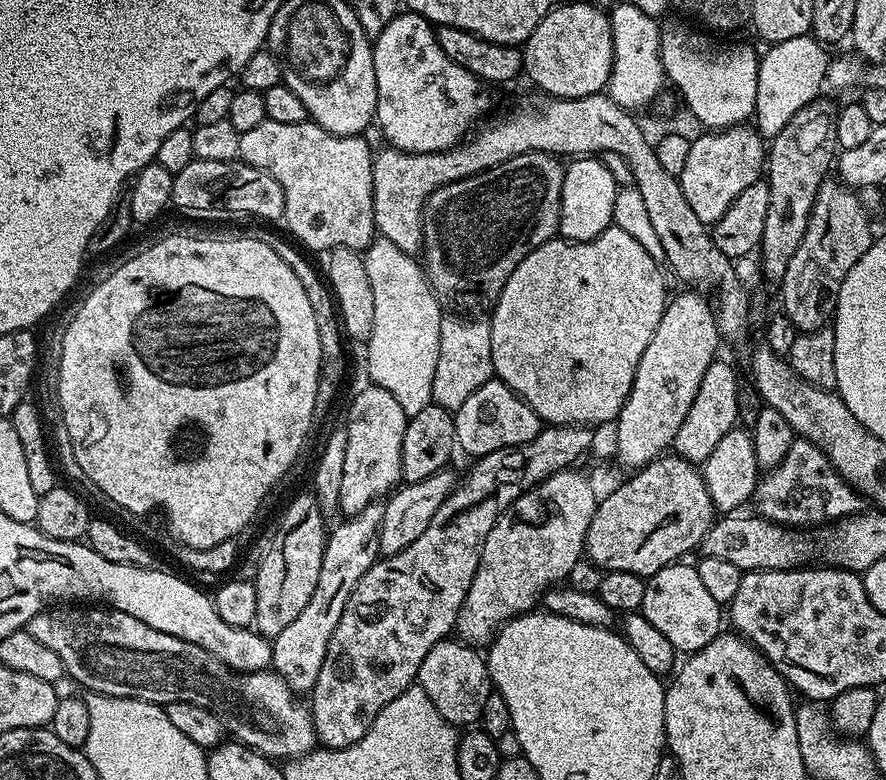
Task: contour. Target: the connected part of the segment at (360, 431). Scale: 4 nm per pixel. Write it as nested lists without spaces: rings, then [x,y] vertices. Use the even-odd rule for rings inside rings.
[[[369,383],[367,387],[353,398],[348,408],[346,462],[340,491],[340,510],[344,516],[366,510],[366,506],[387,497],[401,483],[402,434],[406,434],[409,416],[382,386]]]

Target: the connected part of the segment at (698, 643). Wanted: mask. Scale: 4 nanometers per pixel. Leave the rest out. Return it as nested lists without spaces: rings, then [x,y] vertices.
[[[691,563],[668,564],[647,577],[644,585],[646,594],[642,598],[640,612],[650,622],[650,626],[656,627],[670,641],[670,646],[674,646],[677,653],[691,654],[702,650],[702,646],[720,635],[722,606],[714,602],[714,597],[706,591],[702,578],[698,578],[698,570]]]

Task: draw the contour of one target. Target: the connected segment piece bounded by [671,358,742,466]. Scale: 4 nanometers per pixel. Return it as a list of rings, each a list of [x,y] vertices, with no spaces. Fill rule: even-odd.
[[[717,358],[710,366],[706,366],[702,386],[698,386],[698,394],[694,394],[694,402],[690,410],[686,410],[686,418],[682,418],[682,426],[678,426],[678,434],[674,434],[671,451],[683,460],[703,466],[706,458],[710,458],[714,446],[718,446],[719,440],[731,428],[737,427],[741,416],[740,380],[736,377],[736,368],[727,364],[723,358]]]

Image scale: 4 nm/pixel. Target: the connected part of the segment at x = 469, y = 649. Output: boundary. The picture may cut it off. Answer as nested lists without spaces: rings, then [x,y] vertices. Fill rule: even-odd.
[[[459,639],[440,640],[430,654],[422,658],[422,666],[415,678],[419,688],[426,690],[426,698],[434,702],[438,714],[453,726],[479,725],[482,706],[486,706],[486,698],[493,691],[492,682],[488,679],[488,661],[476,652],[479,651],[473,645]]]

